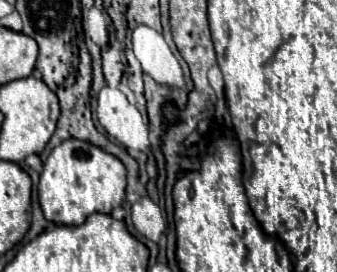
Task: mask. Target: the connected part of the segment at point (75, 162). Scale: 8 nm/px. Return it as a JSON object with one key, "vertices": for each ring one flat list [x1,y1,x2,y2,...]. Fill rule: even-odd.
{"vertices":[[68,139,62,141,48,159,40,173,38,199,44,211,44,217,58,225,82,225,92,213,110,213,116,209,126,195,126,165,106,153,104,149,80,141]]}

